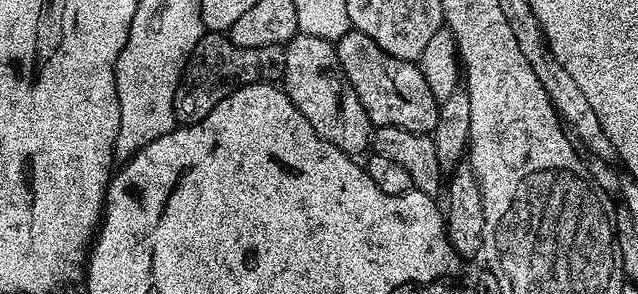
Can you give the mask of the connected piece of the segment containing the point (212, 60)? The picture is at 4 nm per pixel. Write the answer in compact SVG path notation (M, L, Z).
M205 32L196 41L188 63L180 76L180 83L174 92L174 116L181 126L198 124L230 92L240 86L255 82L266 82L276 77L284 68L284 46L263 46L262 48L242 48L229 42L220 32Z

